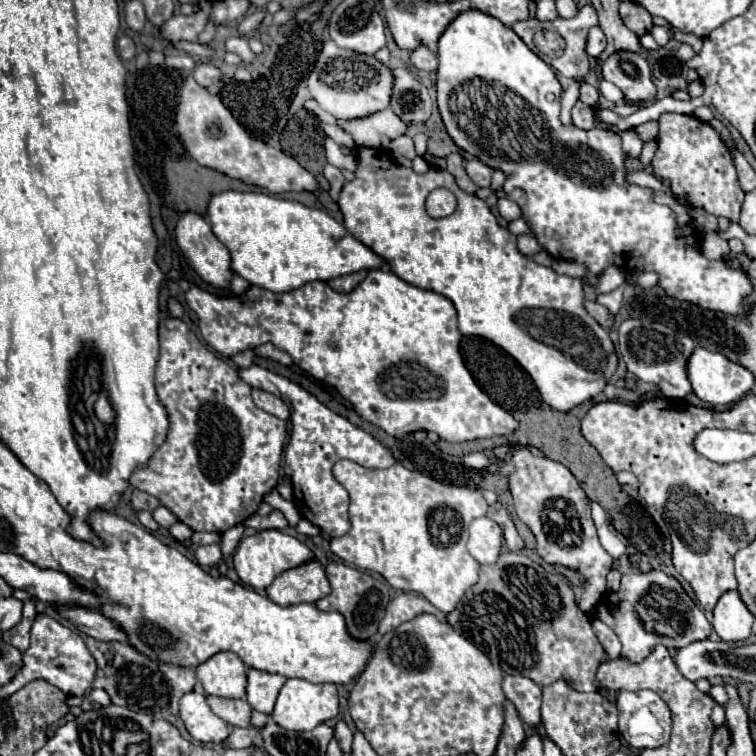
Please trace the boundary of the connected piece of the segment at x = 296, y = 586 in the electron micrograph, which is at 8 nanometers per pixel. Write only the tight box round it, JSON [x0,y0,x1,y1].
[266,561,330,607]

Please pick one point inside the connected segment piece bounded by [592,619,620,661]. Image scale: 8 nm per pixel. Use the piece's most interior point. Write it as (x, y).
(608, 640)

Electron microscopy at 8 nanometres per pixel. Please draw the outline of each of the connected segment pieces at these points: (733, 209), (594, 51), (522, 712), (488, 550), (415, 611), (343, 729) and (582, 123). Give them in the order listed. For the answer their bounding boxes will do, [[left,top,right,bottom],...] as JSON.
[[652,113,744,221],[586,27,606,57],[504,675,542,729],[468,517,502,563],[380,593,446,635],[334,721,352,753],[572,101,594,129]]

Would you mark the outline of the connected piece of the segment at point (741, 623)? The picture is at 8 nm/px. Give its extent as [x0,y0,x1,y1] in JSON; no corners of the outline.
[714,591,754,641]

